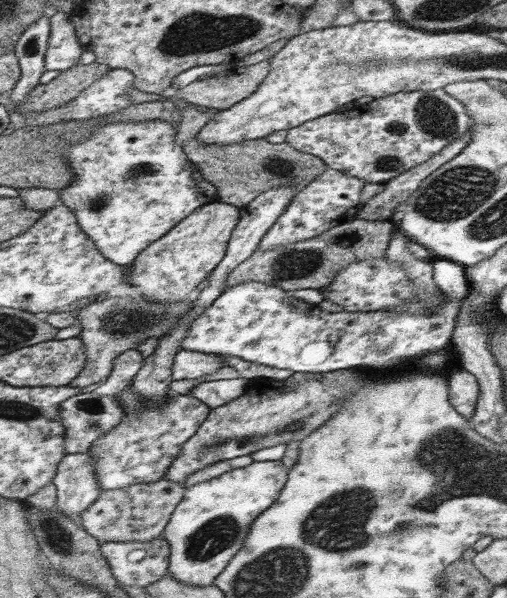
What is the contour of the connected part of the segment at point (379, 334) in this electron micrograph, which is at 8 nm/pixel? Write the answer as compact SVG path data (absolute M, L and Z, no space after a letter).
M433 258L432 270L434 281L448 301L423 314L387 310L329 313L317 304L301 301L293 292L281 287L245 281L223 290L215 302L193 320L181 340L181 350L238 357L249 363L306 375L404 365L449 347L460 308L471 291L466 269L461 264Z

